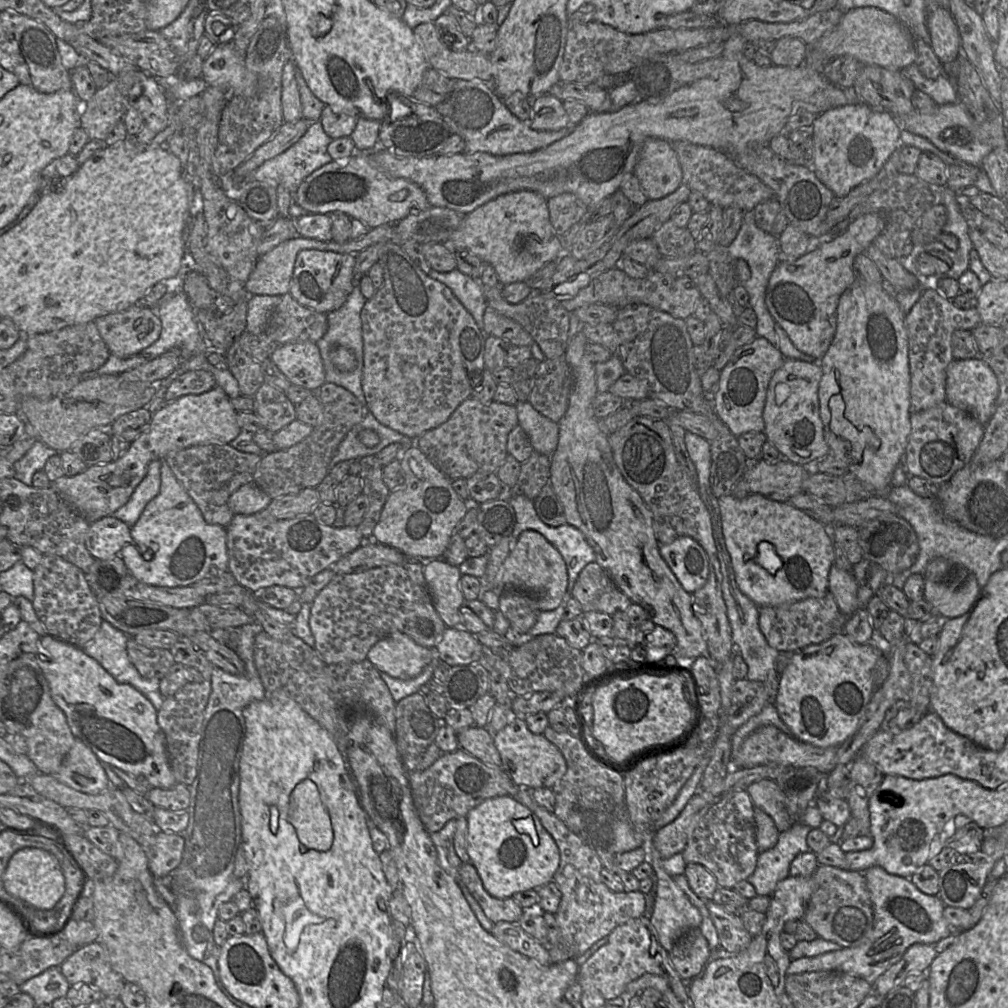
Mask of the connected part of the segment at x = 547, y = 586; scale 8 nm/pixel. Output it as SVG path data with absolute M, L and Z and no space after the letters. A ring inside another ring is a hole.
M527 530L521 533L493 580L493 591L524 593L537 602L539 611L551 611L562 602L567 591L568 574L560 552L540 533Z

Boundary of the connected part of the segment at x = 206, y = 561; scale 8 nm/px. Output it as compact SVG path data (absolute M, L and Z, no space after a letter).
M161 459L159 494L145 506L136 524L131 527L131 542L119 556L139 581L157 587L187 587L211 578L212 568L228 570L226 528L208 524L203 515L177 480L165 459Z

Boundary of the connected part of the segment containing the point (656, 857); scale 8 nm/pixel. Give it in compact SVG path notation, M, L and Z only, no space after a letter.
M647 839L641 847L646 851L646 862L652 865L656 877L656 891L653 912L650 918L651 924L657 932L657 938L663 948L670 952L675 942L691 929L699 928L701 925L701 915L696 907L689 901L686 894L677 886L673 877L670 876L663 867L663 859L655 849L652 841Z

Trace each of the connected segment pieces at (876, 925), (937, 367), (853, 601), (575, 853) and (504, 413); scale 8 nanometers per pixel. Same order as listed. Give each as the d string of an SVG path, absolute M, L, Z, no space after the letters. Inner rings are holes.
M880 866L863 872L873 906L873 929L866 941L859 946L842 948L818 956L792 960L787 975L814 971L840 971L863 978L870 985L893 964L898 962L913 944L933 944L954 932L943 916L944 903L938 895L921 892L909 878L893 875Z
M934 284L924 288L919 300L905 317L910 371L910 414L946 401L946 369L953 360L952 335L956 330L971 331L980 324L982 321L976 307L960 309Z
M833 564L829 571L828 591L833 595L842 614L850 617L858 610L859 584L852 572L842 570Z
M518 787L514 798L538 816L560 852L559 867L552 880L561 892L559 908L554 914L559 927L559 938L553 946L546 946L552 963L577 959L597 941L607 938L617 926L644 915L646 895L639 890L611 891L601 880L600 872L603 866L596 852L572 832L554 812L540 806L533 798L532 789Z
M471 396L446 422L418 437L414 445L450 479L467 479L478 472L496 472L508 455L508 435L517 425L515 405L496 401L482 403Z

